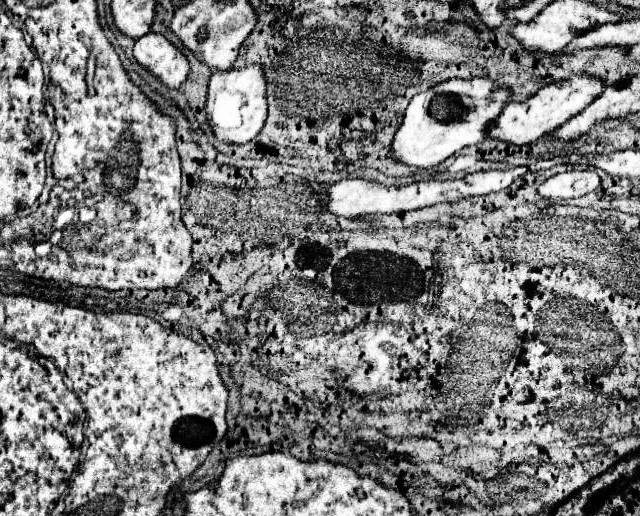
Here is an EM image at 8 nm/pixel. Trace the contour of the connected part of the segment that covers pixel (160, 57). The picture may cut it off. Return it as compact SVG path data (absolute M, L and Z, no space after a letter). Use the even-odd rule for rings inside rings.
M148 32L136 40L134 58L172 88L178 88L190 72L188 58L180 48L156 32Z

